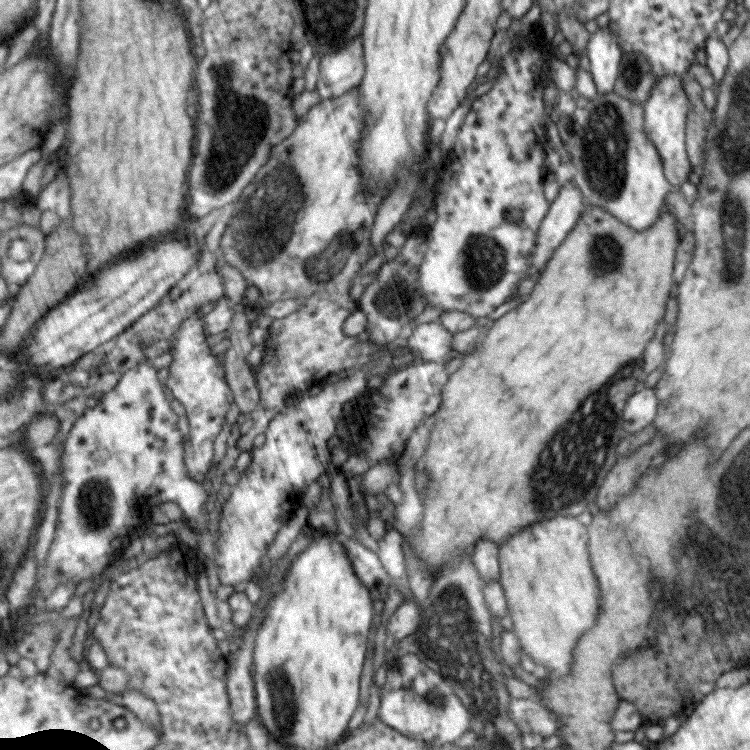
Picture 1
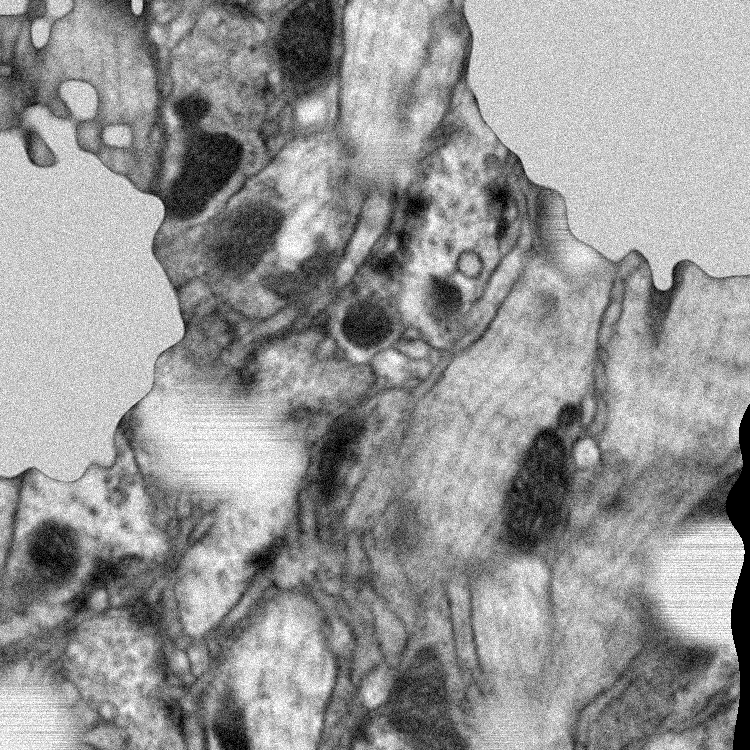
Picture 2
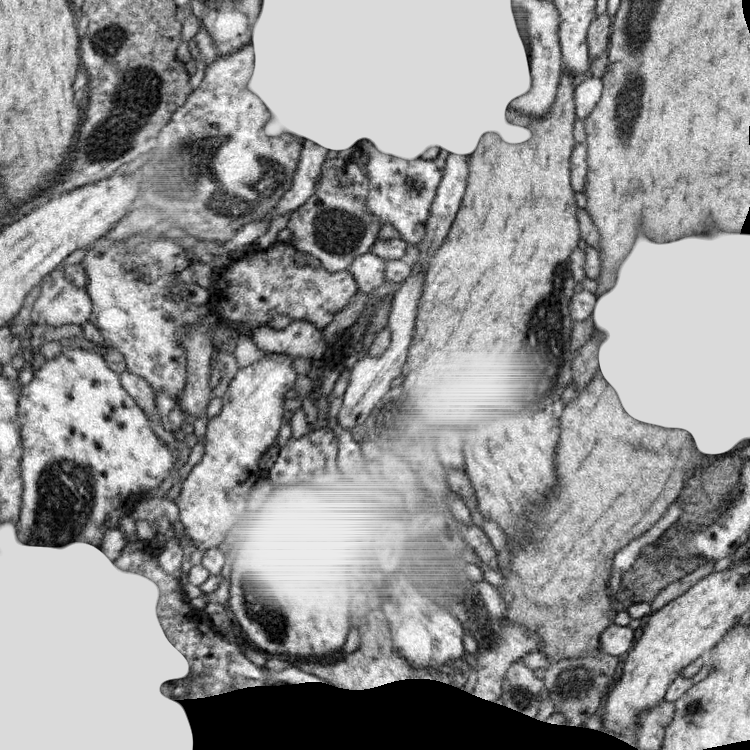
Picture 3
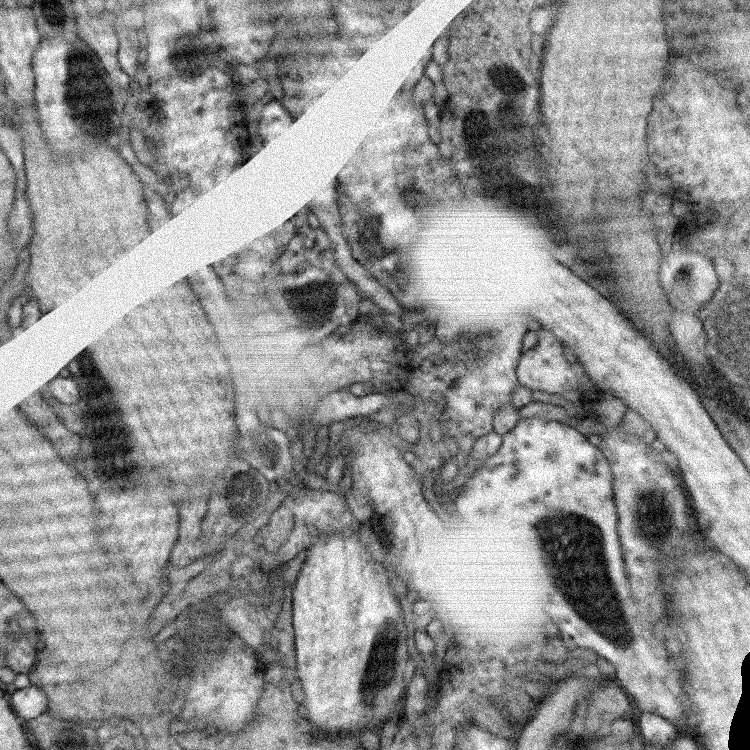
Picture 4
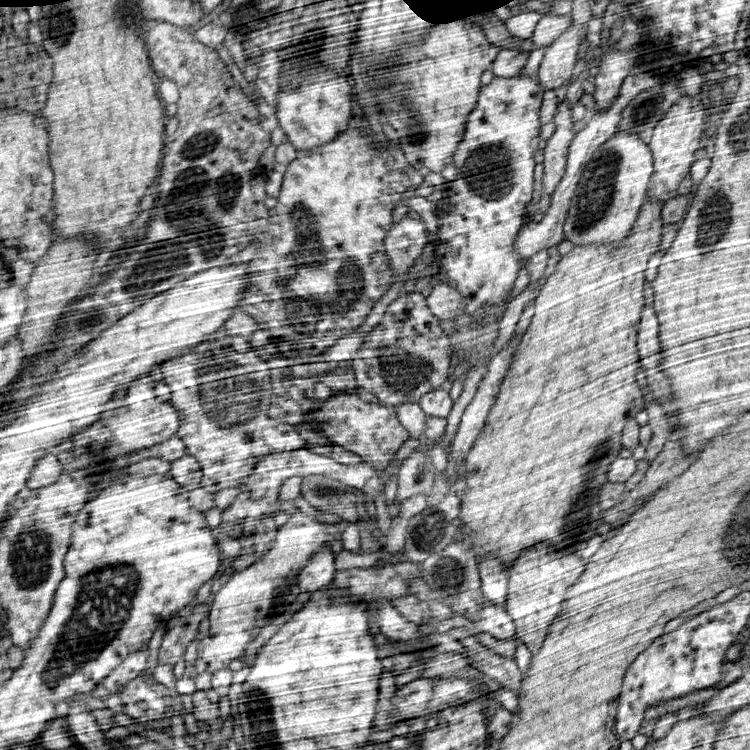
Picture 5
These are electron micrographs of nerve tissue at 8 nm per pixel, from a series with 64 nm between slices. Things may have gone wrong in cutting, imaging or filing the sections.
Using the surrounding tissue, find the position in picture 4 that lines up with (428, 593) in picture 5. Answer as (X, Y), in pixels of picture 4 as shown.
(260, 512)

